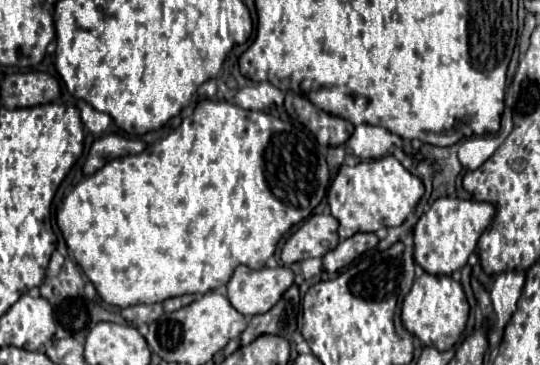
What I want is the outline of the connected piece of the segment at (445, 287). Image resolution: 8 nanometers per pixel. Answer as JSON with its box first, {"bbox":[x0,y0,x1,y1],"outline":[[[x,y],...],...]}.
{"bbox":[401,273,469,349],"outline":[[[423,273],[421,277],[415,279],[401,309],[401,321],[405,329],[411,331],[425,345],[435,345],[437,349],[451,349],[459,341],[461,333],[465,331],[467,315],[469,303],[461,283],[457,283],[449,275],[429,275],[429,273]]]}

